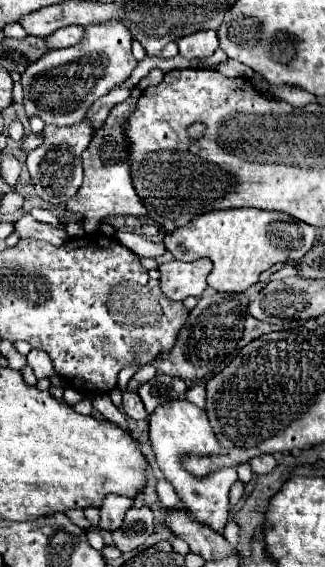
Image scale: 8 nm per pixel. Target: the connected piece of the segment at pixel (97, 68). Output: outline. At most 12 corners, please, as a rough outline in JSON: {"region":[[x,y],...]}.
{"region":[[122,22],[86,26],[22,74],[26,116],[82,122],[138,60]]}

